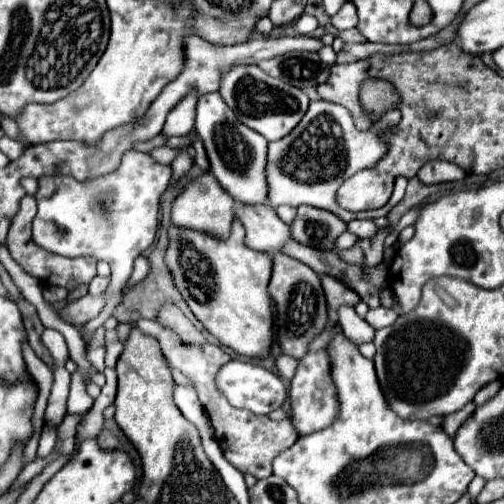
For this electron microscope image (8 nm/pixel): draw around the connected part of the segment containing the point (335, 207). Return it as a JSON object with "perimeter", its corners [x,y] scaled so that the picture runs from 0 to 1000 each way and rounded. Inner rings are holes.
{"perimeter":[[[637,196],[617,200],[613,220],[597,236],[597,244],[569,272],[534,284],[530,359],[534,359],[538,411],[617,407],[617,411],[649,415],[673,427],[681,438],[744,435],[744,431],[768,427],[776,411],[784,411],[802,391],[810,363],[802,351],[788,353],[772,403],[756,415],[716,419],[716,423],[685,419],[669,403],[665,387],[685,355],[692,355],[700,343],[708,343],[720,331],[740,331],[752,315],[760,315],[764,300],[772,300],[772,284],[756,272],[756,264],[760,256],[780,256],[792,244],[792,236],[796,236],[796,224],[788,216],[772,216],[768,224],[760,224],[760,232],[740,252],[712,260],[700,244],[700,232],[681,208],[637,200]]]}

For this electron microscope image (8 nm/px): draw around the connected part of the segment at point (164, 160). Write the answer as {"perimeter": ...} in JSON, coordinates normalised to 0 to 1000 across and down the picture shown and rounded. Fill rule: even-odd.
{"perimeter":[[[321,290],[304,296],[300,310],[319,325],[337,327],[351,304],[353,296],[339,296],[331,290]]]}

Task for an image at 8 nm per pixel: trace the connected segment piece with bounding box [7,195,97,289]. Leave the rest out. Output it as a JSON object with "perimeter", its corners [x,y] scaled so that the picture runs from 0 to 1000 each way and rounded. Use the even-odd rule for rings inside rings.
{"perimeter":[[[50,387],[42,395],[42,411],[38,423],[30,427],[22,450],[18,450],[18,466],[14,466],[14,490],[22,510],[65,550],[73,550],[85,562],[113,562],[121,569],[145,573],[157,562],[177,562],[188,546],[192,546],[192,514],[185,510],[153,510],[153,514],[137,514],[137,510],[121,510],[121,506],[105,506],[97,498],[89,498],[85,490],[73,490],[73,482],[65,482],[62,470],[62,438],[69,431],[69,395],[62,387]]]}

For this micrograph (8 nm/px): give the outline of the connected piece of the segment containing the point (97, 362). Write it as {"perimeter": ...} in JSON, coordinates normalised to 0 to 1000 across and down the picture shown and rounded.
{"perimeter":[[[196,688],[196,692],[173,692],[173,712],[177,712],[177,720],[181,720],[192,736],[204,736],[204,732],[208,732],[204,708],[208,708],[208,692],[204,692],[204,688]]]}

